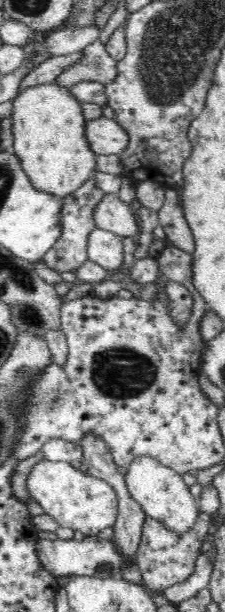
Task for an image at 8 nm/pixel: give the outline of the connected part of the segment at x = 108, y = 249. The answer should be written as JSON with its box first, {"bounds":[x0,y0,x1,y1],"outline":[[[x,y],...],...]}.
{"bounds":[87,227,124,271],"outline":[[[94,227],[87,237],[87,258],[106,271],[120,269],[124,264],[122,238]]]}

